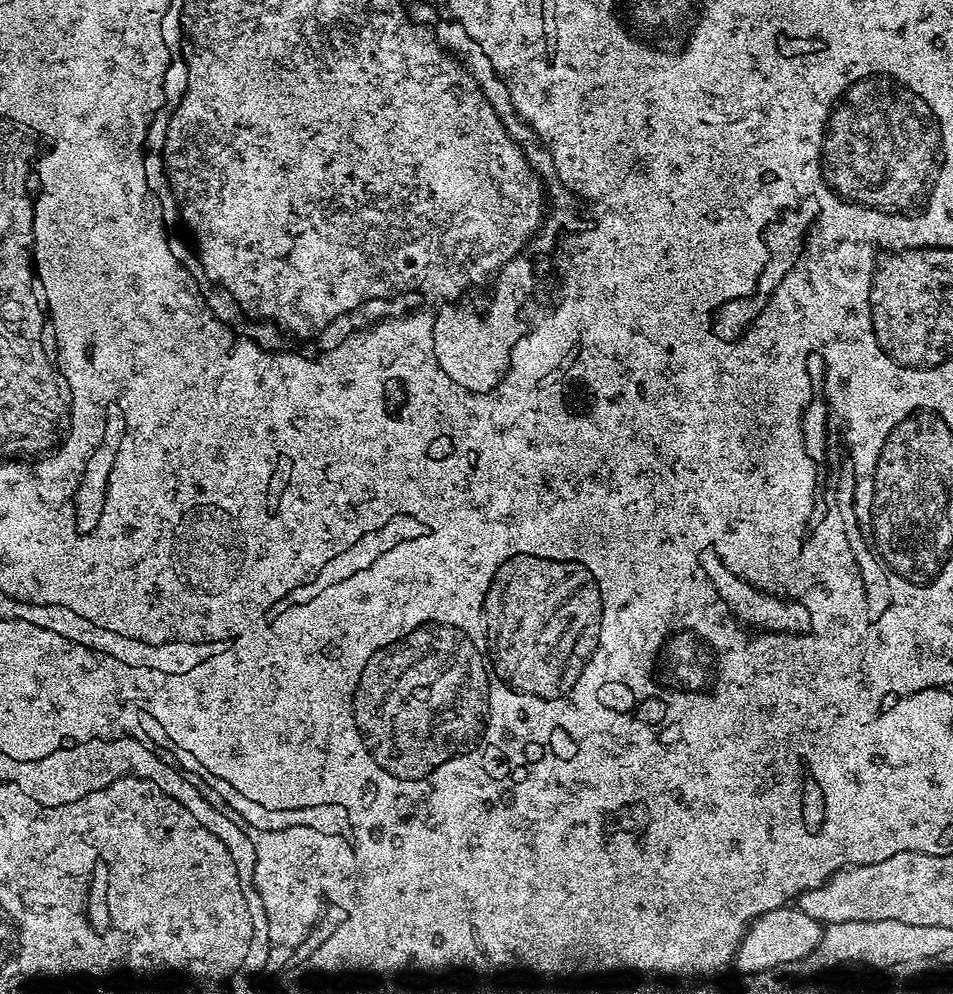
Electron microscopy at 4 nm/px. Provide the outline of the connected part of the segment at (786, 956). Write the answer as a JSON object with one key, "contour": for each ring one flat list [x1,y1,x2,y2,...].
{"contour":[[798,906,770,910,748,928,747,934,739,944,739,950,736,951,735,969,739,969,746,974,745,976,755,976,762,972,780,970,785,966,799,965,820,945,820,939,824,934,825,929,822,925,814,918,802,914]]}

